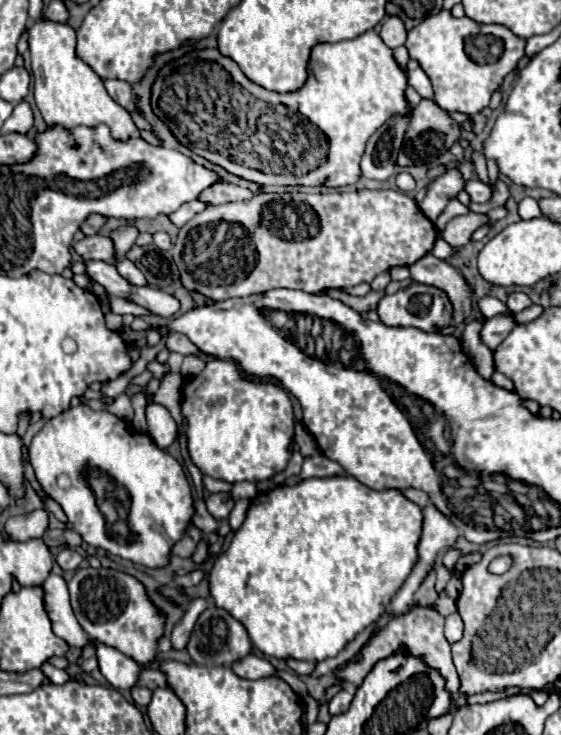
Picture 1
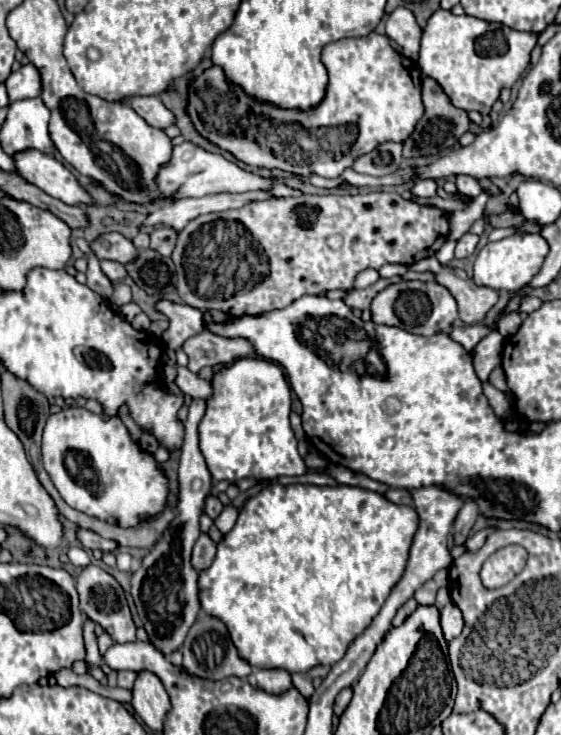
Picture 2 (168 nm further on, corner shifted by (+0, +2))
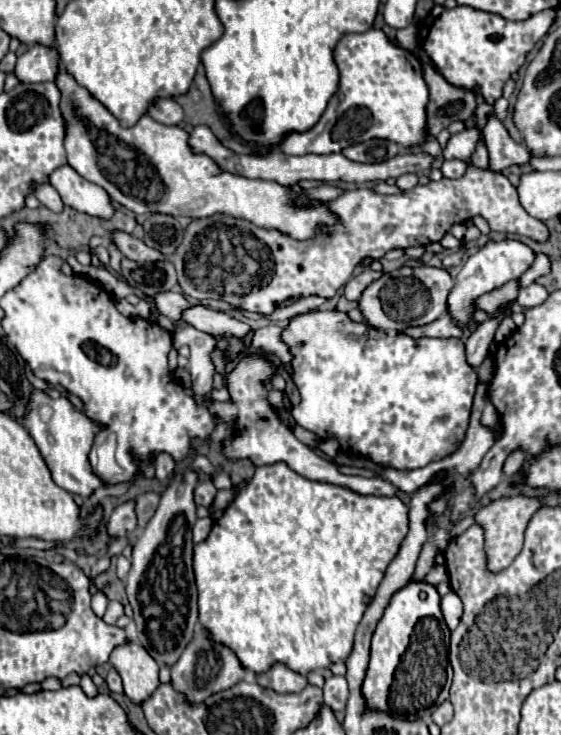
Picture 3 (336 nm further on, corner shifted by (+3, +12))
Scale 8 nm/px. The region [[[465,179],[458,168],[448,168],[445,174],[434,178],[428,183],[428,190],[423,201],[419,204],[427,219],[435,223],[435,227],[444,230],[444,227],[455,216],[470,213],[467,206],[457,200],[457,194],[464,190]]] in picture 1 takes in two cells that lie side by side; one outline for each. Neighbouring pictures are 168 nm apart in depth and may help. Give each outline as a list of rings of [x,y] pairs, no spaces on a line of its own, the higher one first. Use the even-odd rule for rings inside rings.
[[[448,168],[445,174],[434,178],[428,183],[428,190],[423,201],[419,204],[427,219],[436,223],[437,216],[446,208],[449,200],[456,198],[457,194],[464,190],[465,179],[458,168]]]
[[[457,198],[449,200],[446,208],[442,210],[442,213],[437,216],[435,227],[440,230],[444,230],[444,227],[453,219],[455,216],[465,215],[470,213],[467,206],[461,204]]]

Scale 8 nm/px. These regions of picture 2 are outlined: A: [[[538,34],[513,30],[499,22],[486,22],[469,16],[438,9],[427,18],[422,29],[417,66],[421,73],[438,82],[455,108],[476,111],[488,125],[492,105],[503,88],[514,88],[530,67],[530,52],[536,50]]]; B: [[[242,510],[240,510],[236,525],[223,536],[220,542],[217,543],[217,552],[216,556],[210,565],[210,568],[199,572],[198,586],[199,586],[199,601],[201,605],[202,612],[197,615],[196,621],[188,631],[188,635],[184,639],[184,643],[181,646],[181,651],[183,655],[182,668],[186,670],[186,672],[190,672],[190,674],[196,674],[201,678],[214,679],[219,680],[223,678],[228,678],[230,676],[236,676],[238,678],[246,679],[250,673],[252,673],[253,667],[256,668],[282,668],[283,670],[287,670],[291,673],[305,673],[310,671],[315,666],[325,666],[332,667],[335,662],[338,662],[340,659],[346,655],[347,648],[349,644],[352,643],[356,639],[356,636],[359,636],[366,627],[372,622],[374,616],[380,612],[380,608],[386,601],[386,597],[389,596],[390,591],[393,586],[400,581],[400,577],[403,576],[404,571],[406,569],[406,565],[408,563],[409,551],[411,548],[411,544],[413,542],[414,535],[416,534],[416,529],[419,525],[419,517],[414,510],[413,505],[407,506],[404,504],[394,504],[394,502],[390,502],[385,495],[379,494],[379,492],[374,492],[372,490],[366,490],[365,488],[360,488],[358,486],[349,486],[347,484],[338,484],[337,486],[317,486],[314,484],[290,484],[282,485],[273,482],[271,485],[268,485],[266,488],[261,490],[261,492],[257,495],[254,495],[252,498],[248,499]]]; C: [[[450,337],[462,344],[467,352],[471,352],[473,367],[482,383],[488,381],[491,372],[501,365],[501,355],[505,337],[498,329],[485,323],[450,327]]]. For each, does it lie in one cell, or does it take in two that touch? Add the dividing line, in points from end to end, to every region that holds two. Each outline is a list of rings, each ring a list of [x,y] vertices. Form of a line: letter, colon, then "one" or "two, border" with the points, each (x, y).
A: one
B: two, border (202, 612), (217, 616), (225, 624), (229, 637), (237, 651), (252, 667)
C: two, border (492, 327), (472, 349), (471, 353)

